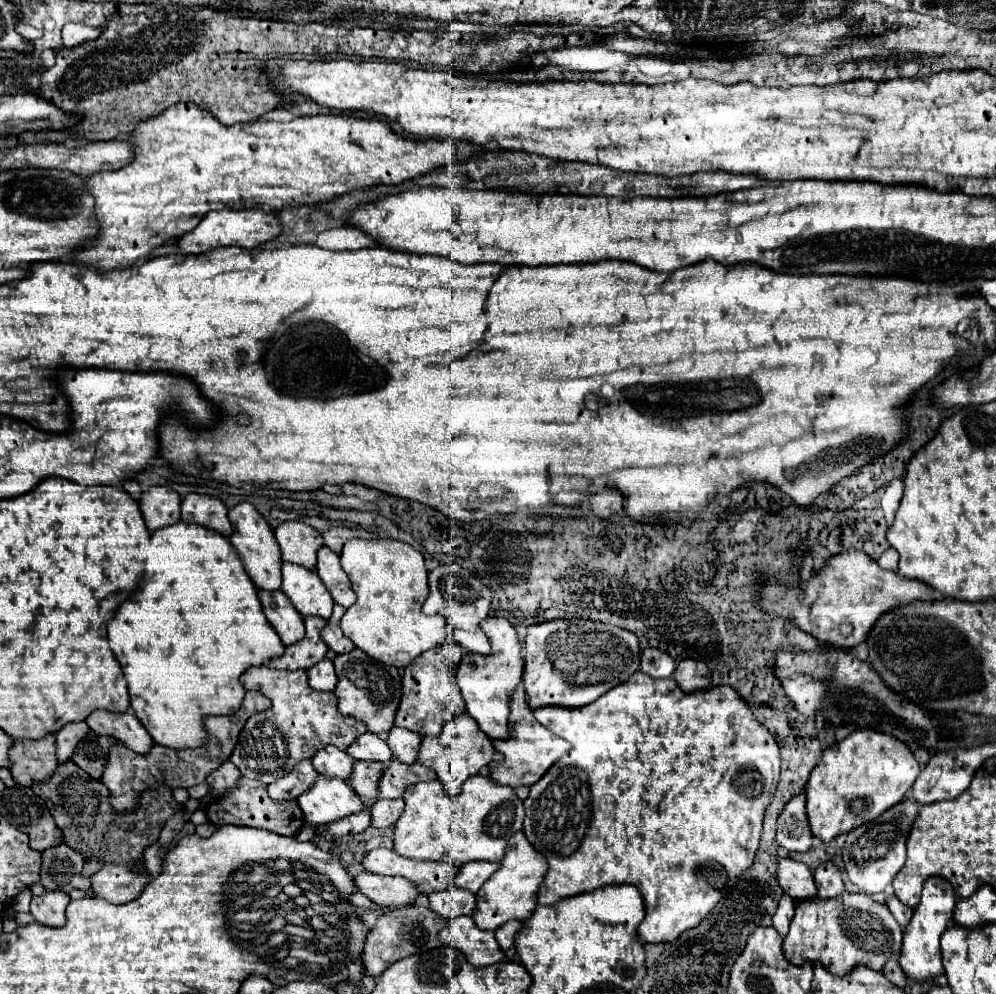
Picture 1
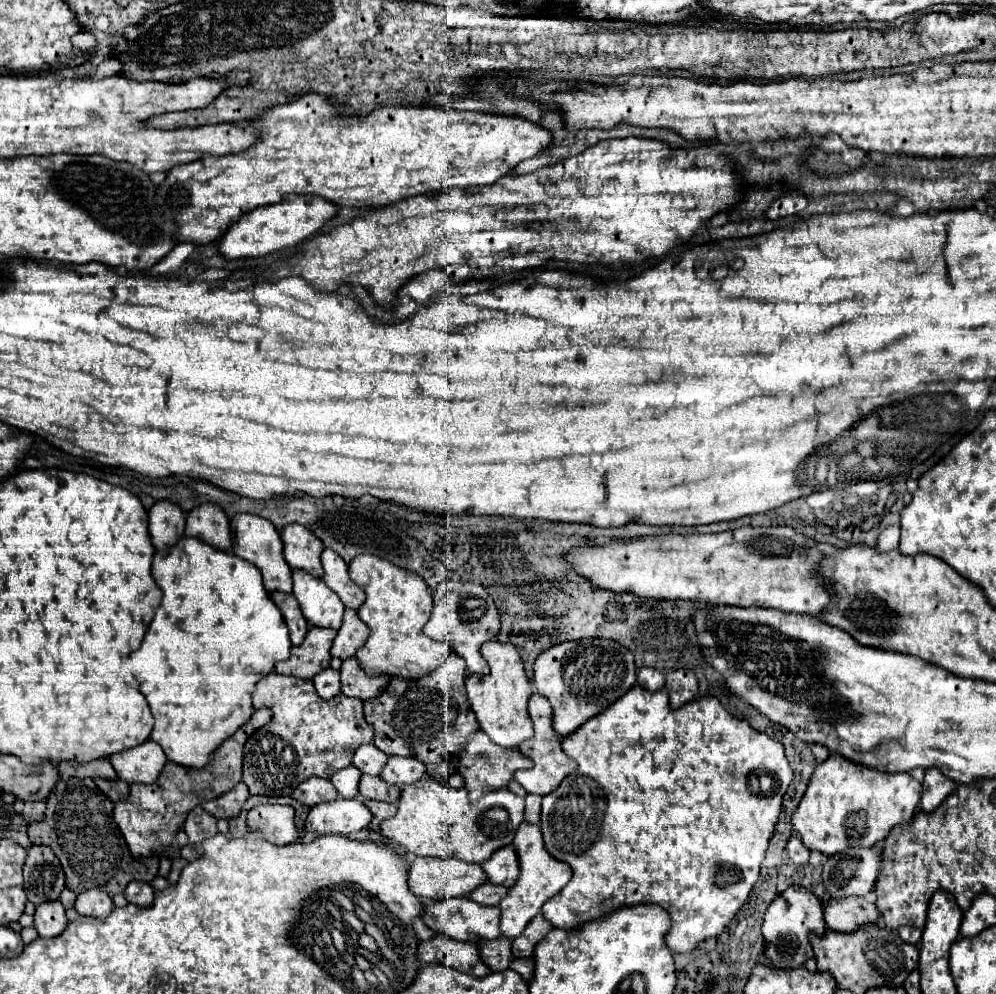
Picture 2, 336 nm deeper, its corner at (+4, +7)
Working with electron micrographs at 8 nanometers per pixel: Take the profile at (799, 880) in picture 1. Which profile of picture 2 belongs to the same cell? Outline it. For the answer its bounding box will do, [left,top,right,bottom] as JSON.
[762,886,826,968]

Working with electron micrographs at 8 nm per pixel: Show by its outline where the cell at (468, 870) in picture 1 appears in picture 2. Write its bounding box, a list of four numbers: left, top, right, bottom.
[482,846,520,888]

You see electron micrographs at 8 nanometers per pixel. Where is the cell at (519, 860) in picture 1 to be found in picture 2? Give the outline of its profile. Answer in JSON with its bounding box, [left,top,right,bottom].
[500,822,572,940]

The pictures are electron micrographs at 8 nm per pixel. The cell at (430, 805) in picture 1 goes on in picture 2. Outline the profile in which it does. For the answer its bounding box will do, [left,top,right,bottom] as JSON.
[380,778,524,862]

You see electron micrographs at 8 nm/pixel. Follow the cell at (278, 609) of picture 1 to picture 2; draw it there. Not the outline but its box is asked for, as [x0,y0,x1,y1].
[270,592,308,646]

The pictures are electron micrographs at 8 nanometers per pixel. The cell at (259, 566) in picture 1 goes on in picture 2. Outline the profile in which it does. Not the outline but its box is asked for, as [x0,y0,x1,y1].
[230,514,292,592]

